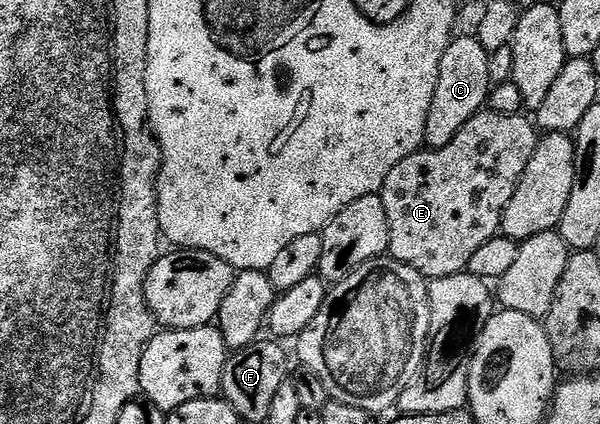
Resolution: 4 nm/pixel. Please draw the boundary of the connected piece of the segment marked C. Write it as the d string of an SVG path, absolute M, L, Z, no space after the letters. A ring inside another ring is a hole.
M474 36L468 38L453 37L446 52L442 56L442 64L438 68L438 88L434 88L434 104L430 104L430 116L426 116L426 132L424 146L429 150L446 148L476 114L481 113L489 105L494 85L490 78L490 55L482 48L480 41Z

